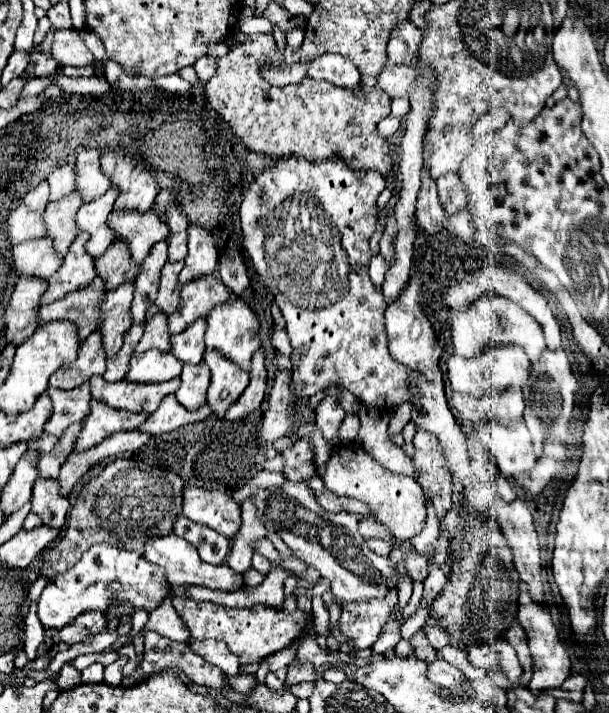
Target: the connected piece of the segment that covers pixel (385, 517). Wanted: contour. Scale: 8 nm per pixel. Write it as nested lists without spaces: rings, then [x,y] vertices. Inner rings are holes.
[[[340,448],[336,452],[336,458],[328,460],[322,480],[326,490],[330,490],[332,494],[350,496],[372,506],[372,510],[376,510],[376,514],[380,516],[380,522],[396,540],[410,540],[424,528],[426,504],[420,484],[414,478],[384,470],[364,448]]]

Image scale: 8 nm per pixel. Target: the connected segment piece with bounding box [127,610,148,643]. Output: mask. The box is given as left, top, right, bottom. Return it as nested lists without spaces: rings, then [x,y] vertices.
[[[136,610],[136,612],[134,612],[134,616],[132,616],[132,630],[128,635],[127,643],[131,643],[134,636],[136,636],[140,630],[144,630],[146,620],[148,620],[148,614],[144,614],[142,610]]]

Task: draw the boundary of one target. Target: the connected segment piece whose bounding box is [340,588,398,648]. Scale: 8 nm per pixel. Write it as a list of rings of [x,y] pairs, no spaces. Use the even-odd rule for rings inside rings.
[[[392,588],[384,598],[364,602],[348,602],[342,606],[340,632],[354,640],[356,648],[370,648],[382,632],[386,618],[398,602],[398,588]]]

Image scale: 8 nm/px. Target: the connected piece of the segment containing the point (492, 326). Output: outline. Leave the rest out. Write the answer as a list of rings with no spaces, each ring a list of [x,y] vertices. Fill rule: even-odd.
[[[494,292],[482,294],[480,298],[472,300],[472,304],[464,310],[446,310],[446,322],[452,330],[452,346],[464,358],[482,354],[492,340],[512,342],[512,344],[522,346],[526,350],[526,354],[530,356],[530,360],[536,360],[542,354],[542,350],[546,348],[542,326],[528,312],[524,312],[518,304],[498,296]]]

